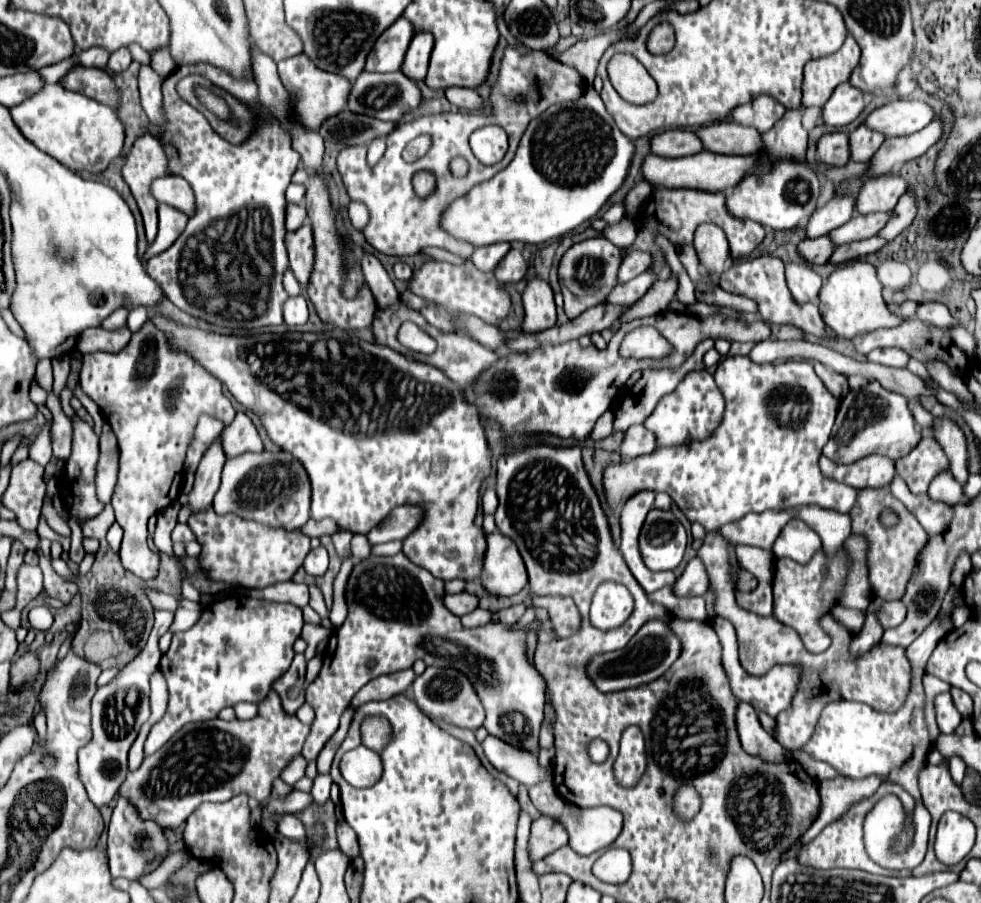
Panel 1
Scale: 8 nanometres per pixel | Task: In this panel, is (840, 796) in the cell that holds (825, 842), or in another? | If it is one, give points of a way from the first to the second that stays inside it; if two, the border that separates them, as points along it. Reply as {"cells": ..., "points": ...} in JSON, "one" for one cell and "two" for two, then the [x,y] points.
{"cells":"two","points":[[804,846],[813,841],[828,825],[846,815],[853,806],[872,798],[881,783]]}

